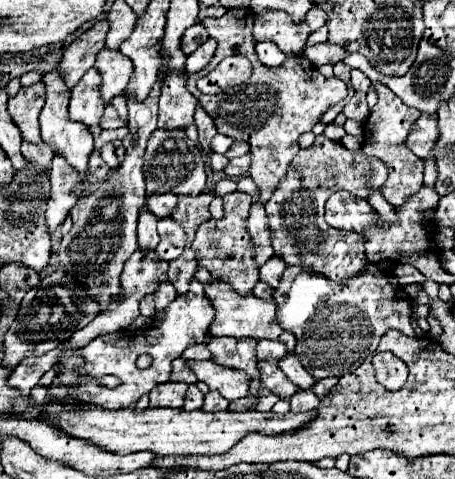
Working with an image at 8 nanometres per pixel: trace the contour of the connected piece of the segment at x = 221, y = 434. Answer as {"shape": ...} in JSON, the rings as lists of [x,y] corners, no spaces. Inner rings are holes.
{"shape":[[[82,406],[82,408],[66,408],[58,416],[58,426],[76,438],[90,440],[110,452],[130,454],[148,450],[156,456],[188,456],[188,454],[222,454],[228,452],[238,440],[242,440],[250,432],[260,434],[282,434],[296,430],[304,426],[308,420],[312,420],[316,412],[288,412],[288,414],[276,414],[276,412],[202,412],[192,410],[186,412],[184,408],[148,408],[144,412],[136,412],[134,406],[120,408],[120,410],[104,410],[100,406]]]}

